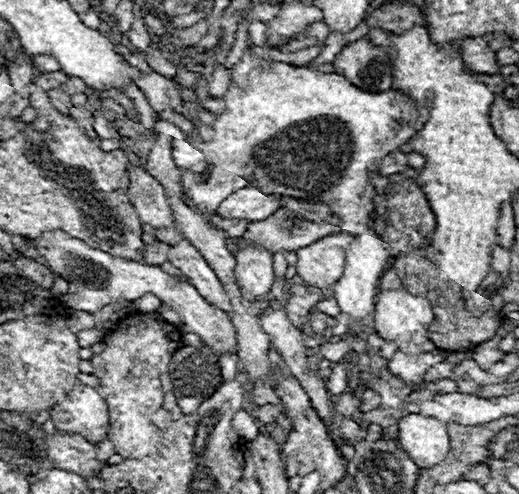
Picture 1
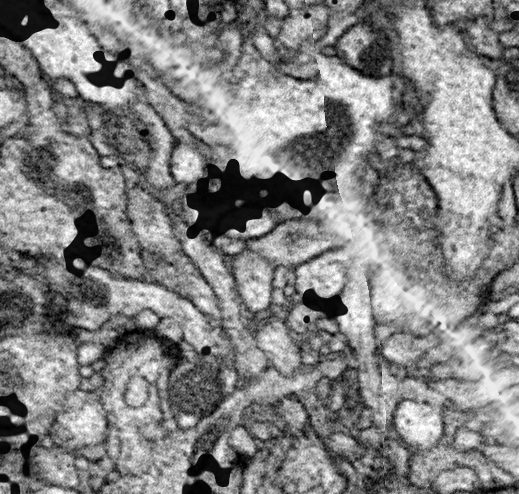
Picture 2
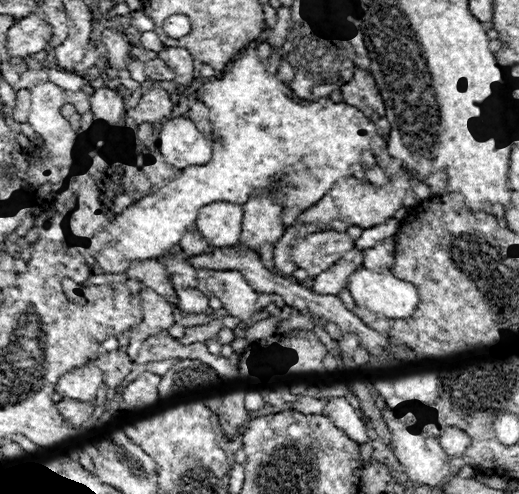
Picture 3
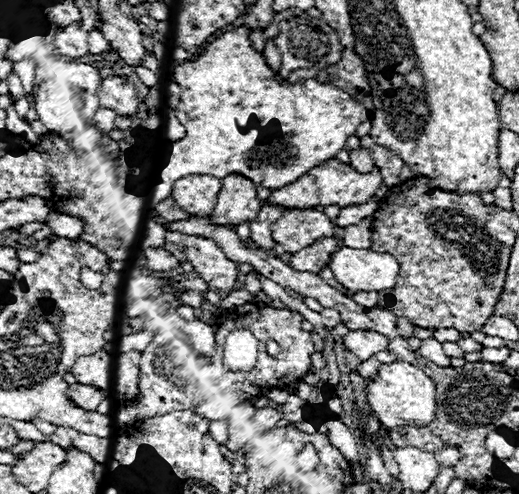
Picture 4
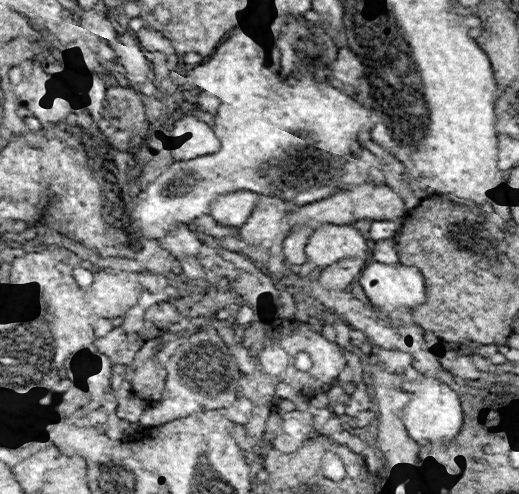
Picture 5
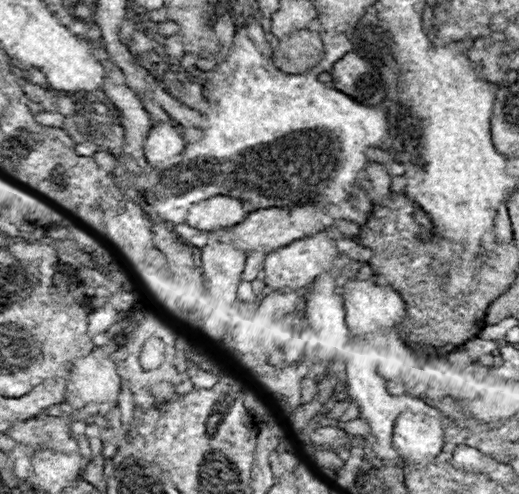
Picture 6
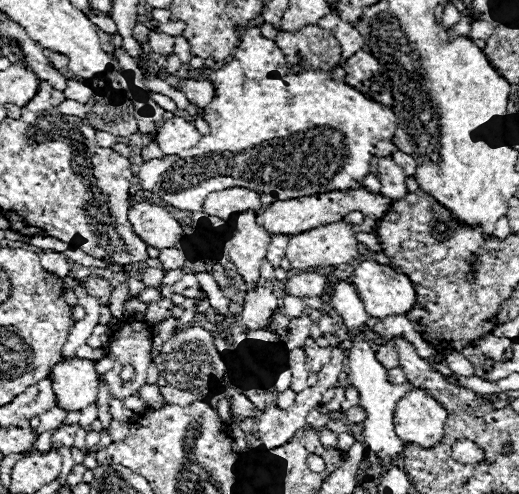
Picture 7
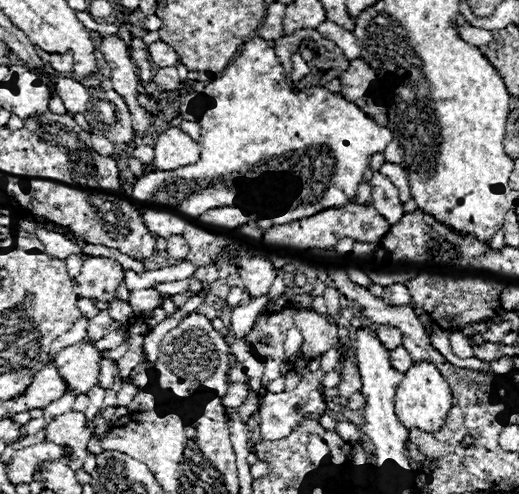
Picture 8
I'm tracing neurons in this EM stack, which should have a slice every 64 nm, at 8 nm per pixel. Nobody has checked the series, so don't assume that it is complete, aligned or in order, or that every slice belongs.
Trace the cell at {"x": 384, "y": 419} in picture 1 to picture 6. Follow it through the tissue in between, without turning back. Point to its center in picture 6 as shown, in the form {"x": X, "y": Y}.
{"x": 359, "y": 427}

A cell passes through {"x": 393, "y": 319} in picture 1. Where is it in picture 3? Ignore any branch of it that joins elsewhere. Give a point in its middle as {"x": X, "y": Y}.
{"x": 380, "y": 291}

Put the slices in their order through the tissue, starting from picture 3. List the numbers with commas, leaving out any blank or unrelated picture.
3, 4, 5, 8, 7, 6, 2, 1

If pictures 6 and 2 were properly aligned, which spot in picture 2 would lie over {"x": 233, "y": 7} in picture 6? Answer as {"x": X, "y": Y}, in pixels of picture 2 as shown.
{"x": 240, "y": 16}

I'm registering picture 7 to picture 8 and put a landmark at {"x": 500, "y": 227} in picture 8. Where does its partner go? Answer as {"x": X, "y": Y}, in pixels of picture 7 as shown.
{"x": 504, "y": 209}

